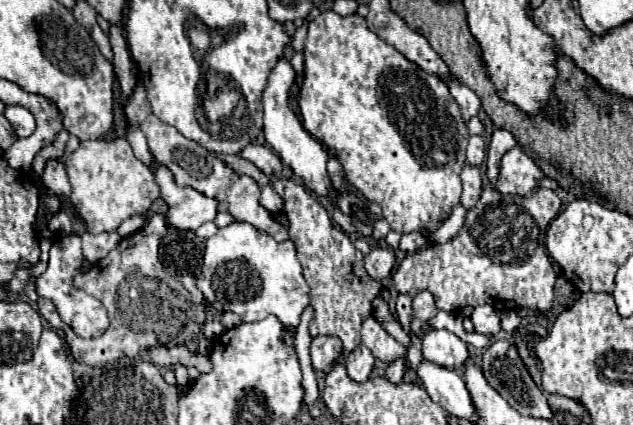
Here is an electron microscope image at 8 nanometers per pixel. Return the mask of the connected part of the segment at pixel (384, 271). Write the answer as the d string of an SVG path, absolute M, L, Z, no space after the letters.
M376 247L372 249L366 257L364 257L364 265L366 265L366 273L376 279L382 281L386 277L390 277L394 265L396 265L396 255L394 249L390 247Z

